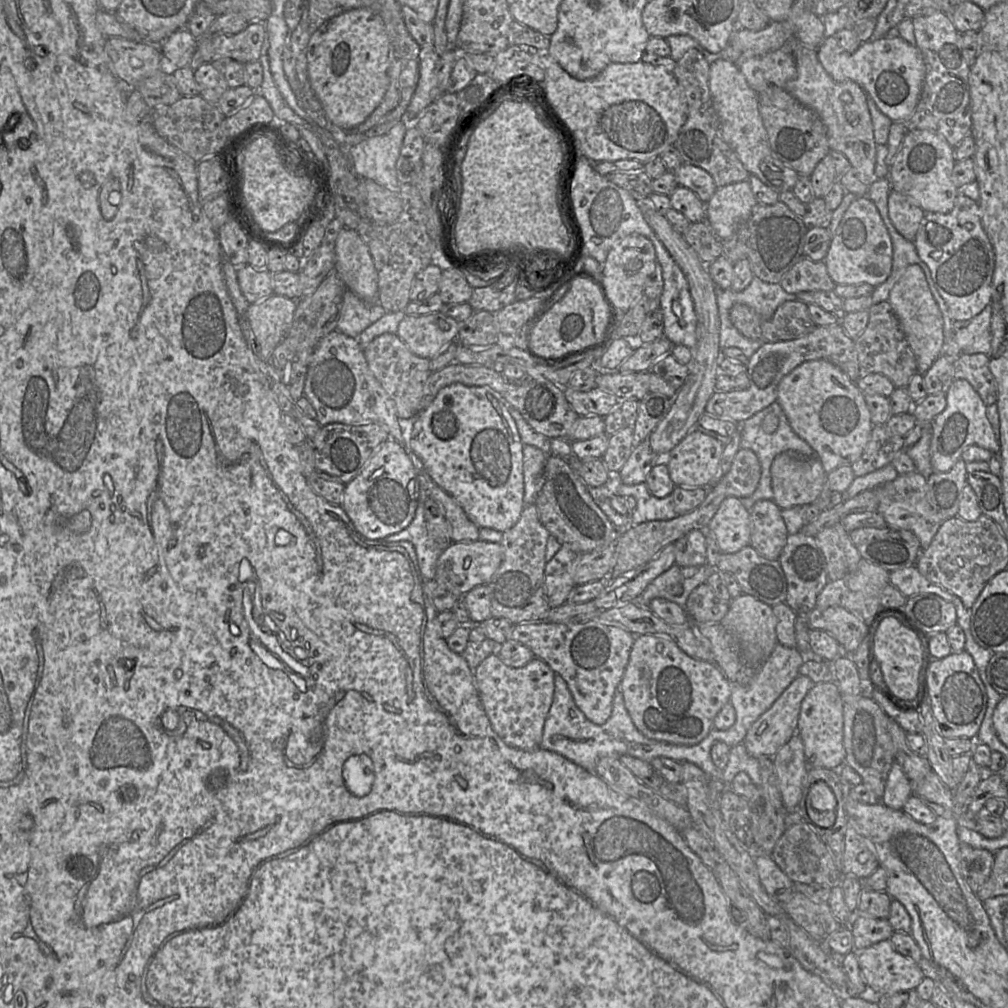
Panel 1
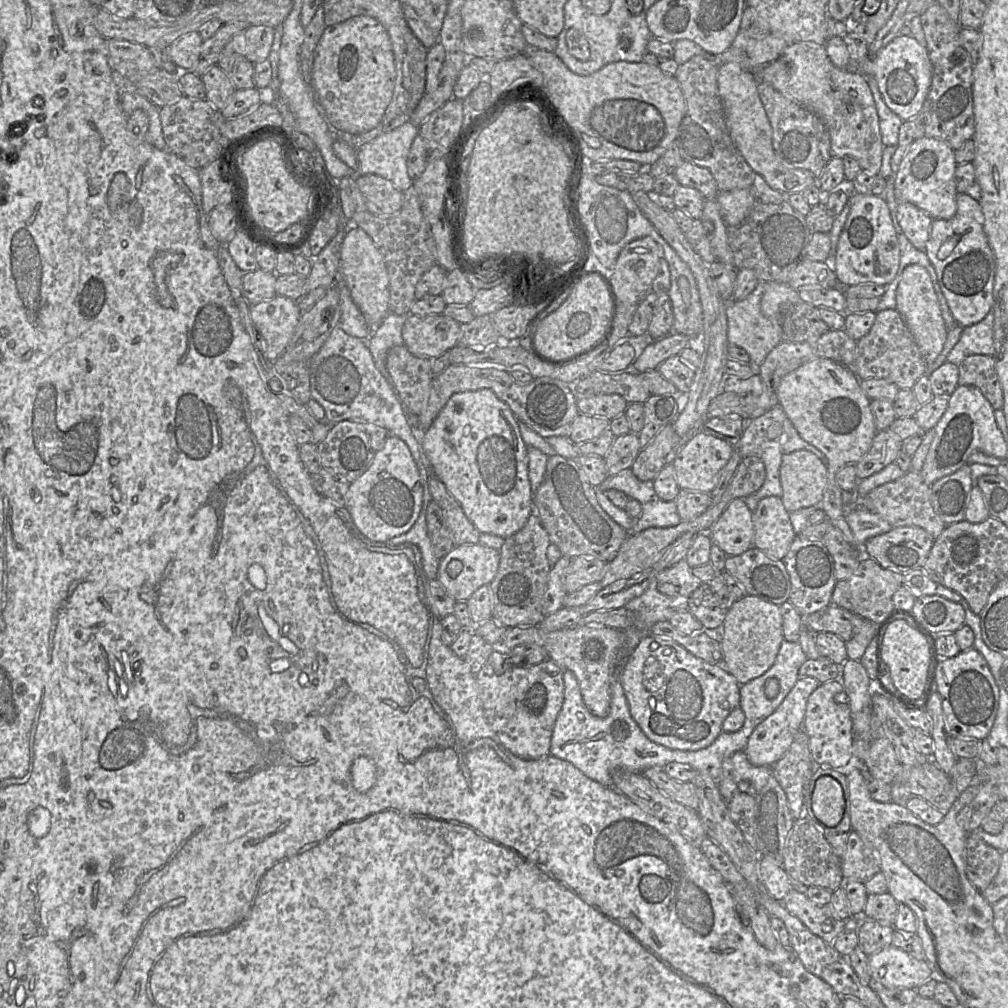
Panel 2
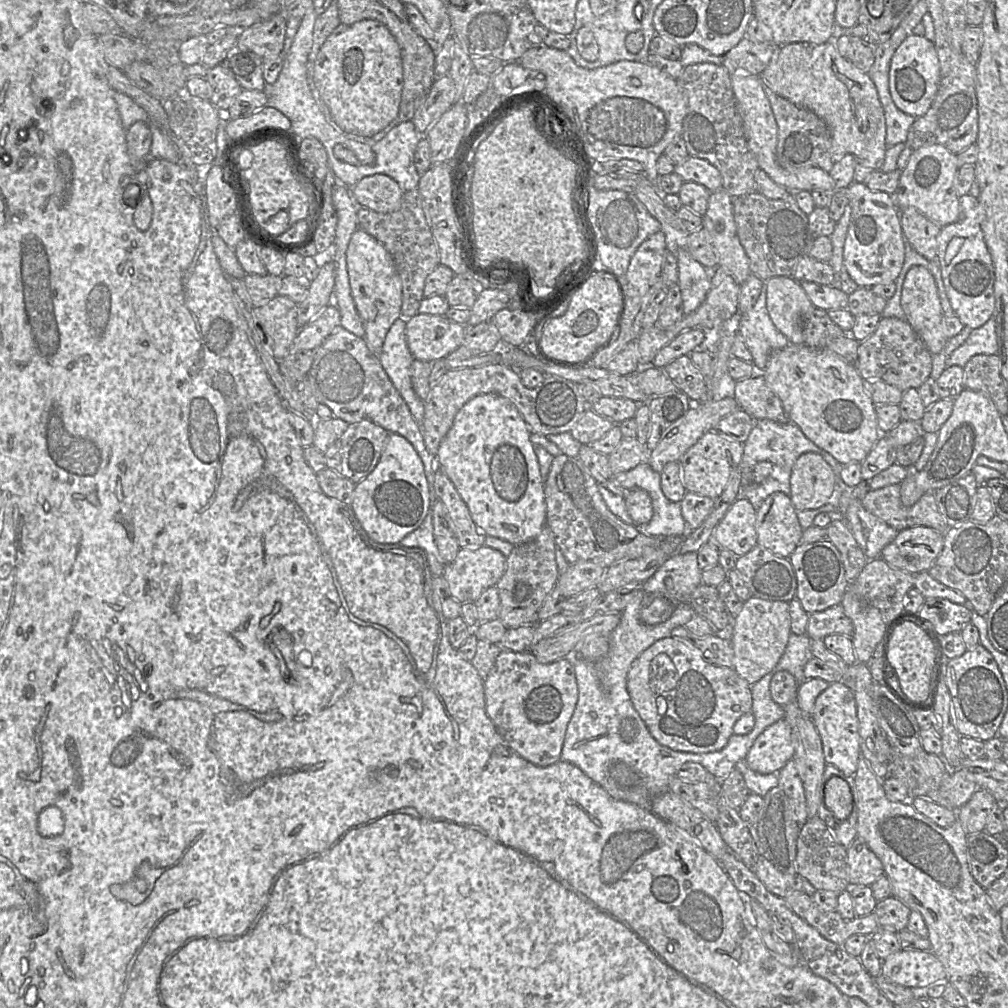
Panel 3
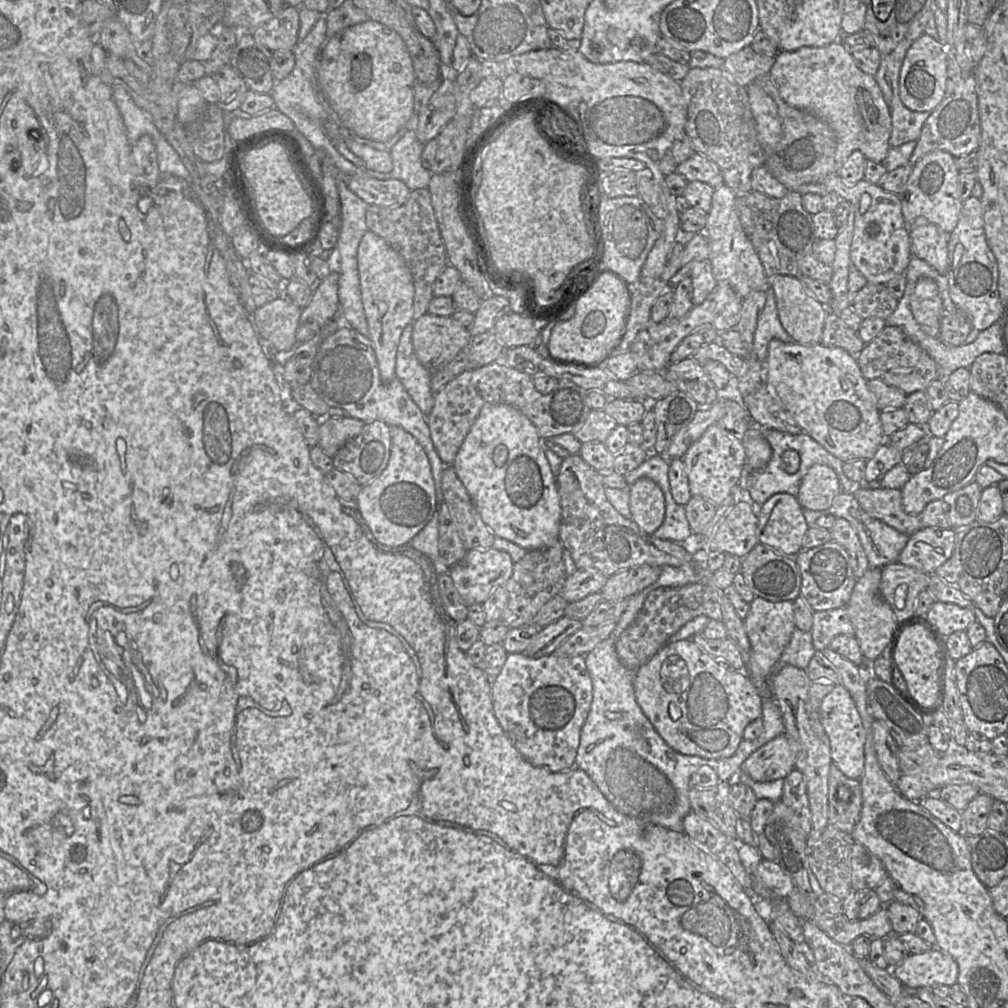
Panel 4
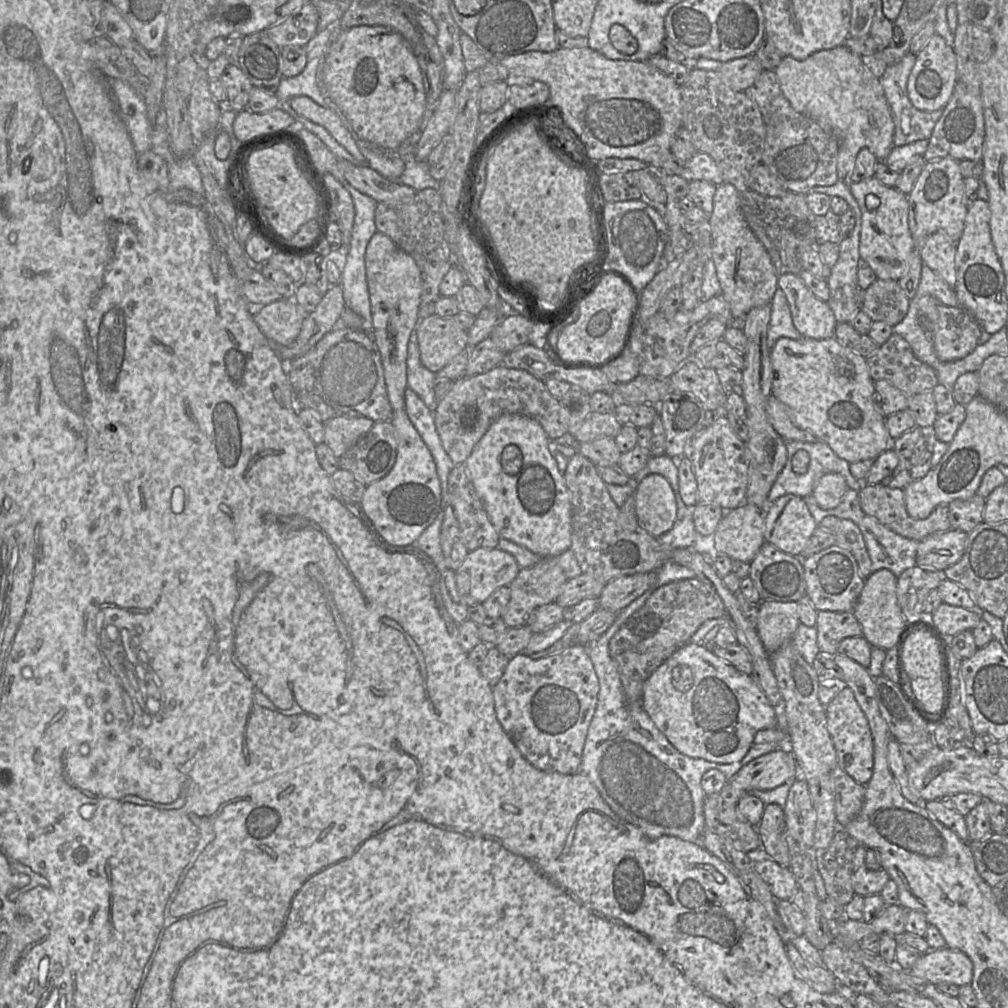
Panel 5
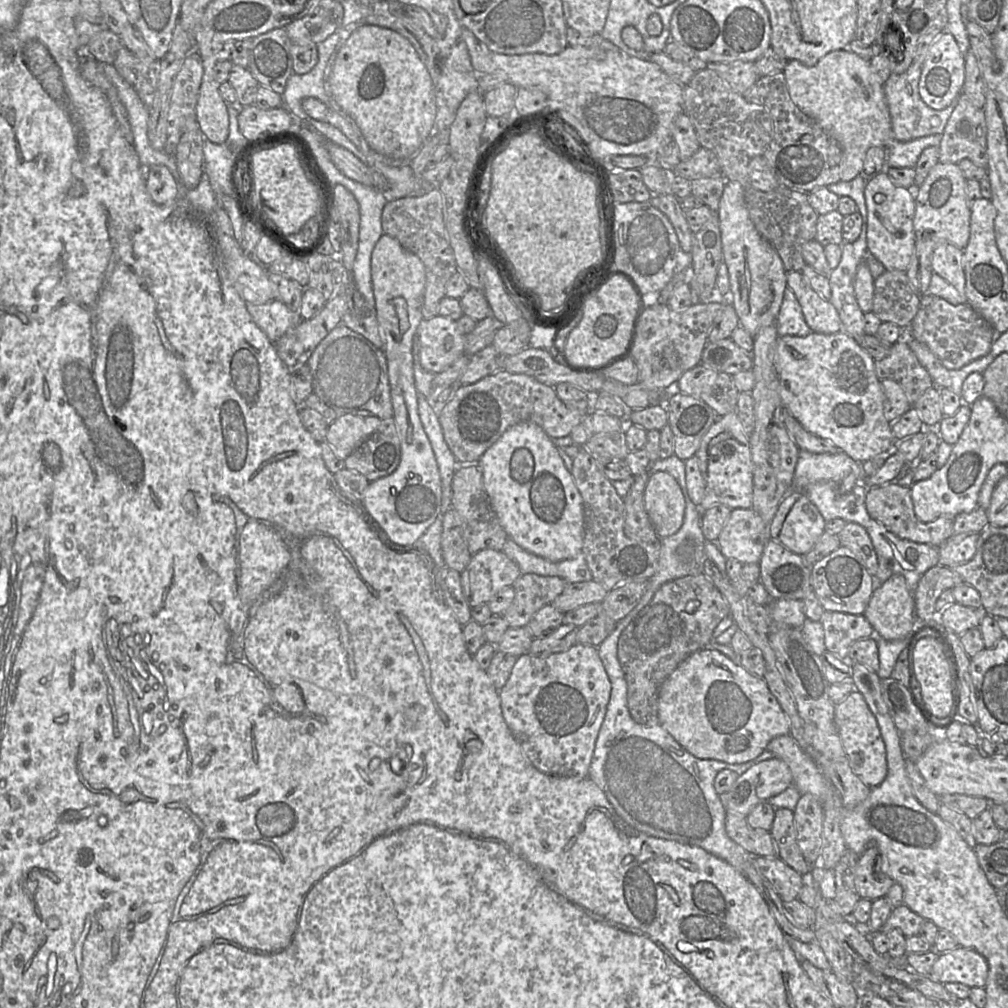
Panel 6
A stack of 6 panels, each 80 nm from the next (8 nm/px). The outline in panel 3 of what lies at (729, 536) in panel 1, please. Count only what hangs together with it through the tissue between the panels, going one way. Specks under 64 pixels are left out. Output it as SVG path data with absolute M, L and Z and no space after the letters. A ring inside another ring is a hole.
M737 499L716 526L712 540L736 557L748 553L757 545L756 510L747 499Z

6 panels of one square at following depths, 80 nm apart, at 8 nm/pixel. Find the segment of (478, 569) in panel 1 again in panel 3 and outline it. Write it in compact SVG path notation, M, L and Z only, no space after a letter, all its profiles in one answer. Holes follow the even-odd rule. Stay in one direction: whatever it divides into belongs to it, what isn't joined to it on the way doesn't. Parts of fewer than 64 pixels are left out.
M488 546L460 548L455 559L445 565L442 576L448 583L452 597L461 603L474 603L488 588L497 584L506 570L506 557Z

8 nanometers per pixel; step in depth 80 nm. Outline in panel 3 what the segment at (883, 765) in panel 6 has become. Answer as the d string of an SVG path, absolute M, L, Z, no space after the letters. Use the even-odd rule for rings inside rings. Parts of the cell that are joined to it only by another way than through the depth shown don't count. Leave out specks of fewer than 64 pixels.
M843 681L829 684L816 698L810 717L821 737L826 763L847 776L853 776L861 757L861 748L857 707L852 690Z

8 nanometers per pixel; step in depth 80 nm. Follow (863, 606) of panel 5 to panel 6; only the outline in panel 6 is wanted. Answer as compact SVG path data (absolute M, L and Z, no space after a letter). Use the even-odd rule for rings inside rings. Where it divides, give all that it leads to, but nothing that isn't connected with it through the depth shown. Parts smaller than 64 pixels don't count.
M893 574L874 589L863 616L873 627L876 636L885 640L898 640L906 637L914 626L914 597L908 589L905 579Z

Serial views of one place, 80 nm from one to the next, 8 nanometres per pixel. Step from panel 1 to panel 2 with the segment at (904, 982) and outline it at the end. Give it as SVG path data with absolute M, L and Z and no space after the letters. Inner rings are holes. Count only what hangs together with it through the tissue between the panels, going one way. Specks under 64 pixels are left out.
M893 945L868 956L868 966L872 980L888 988L917 989L934 975L927 960L918 960Z

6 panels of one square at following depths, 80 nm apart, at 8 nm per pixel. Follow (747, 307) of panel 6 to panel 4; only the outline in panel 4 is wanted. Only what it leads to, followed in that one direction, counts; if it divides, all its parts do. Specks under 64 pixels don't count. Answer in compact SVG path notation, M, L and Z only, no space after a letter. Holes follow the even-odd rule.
M725 184L714 188L705 234L709 241L708 259L717 282L727 282L741 298L752 291L767 292L770 289L770 279L766 276L761 260L741 226L736 210L736 195Z

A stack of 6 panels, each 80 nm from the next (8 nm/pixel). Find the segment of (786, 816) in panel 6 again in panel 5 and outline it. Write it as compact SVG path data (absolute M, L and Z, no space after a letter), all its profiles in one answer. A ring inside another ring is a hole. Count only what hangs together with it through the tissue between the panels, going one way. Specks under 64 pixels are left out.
M766 804L760 823L756 826L761 847L782 867L789 866L790 856L785 838L785 814L782 806Z

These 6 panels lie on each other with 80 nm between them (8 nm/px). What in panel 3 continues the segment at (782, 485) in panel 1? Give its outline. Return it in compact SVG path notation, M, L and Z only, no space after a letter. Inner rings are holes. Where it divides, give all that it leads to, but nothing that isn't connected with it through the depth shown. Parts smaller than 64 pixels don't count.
M814 452L801 454L790 477L790 498L797 511L813 510L829 503L835 487L832 468Z

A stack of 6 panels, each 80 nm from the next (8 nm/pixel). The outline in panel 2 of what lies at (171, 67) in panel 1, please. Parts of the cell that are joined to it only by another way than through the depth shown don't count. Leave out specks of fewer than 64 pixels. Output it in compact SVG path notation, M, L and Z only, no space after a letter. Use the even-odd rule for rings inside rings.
M198 32L177 38L167 47L167 54L179 71L192 71L201 58L203 39Z

